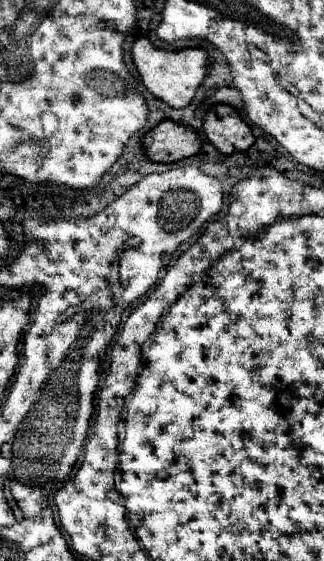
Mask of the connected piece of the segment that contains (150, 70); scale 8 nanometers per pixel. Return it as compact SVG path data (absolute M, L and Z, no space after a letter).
M141 37L133 43L133 61L141 73L141 79L145 87L161 101L165 101L169 107L187 107L191 99L195 97L199 85L209 73L209 55L205 49L189 47L181 51L167 51L155 47L147 37Z

